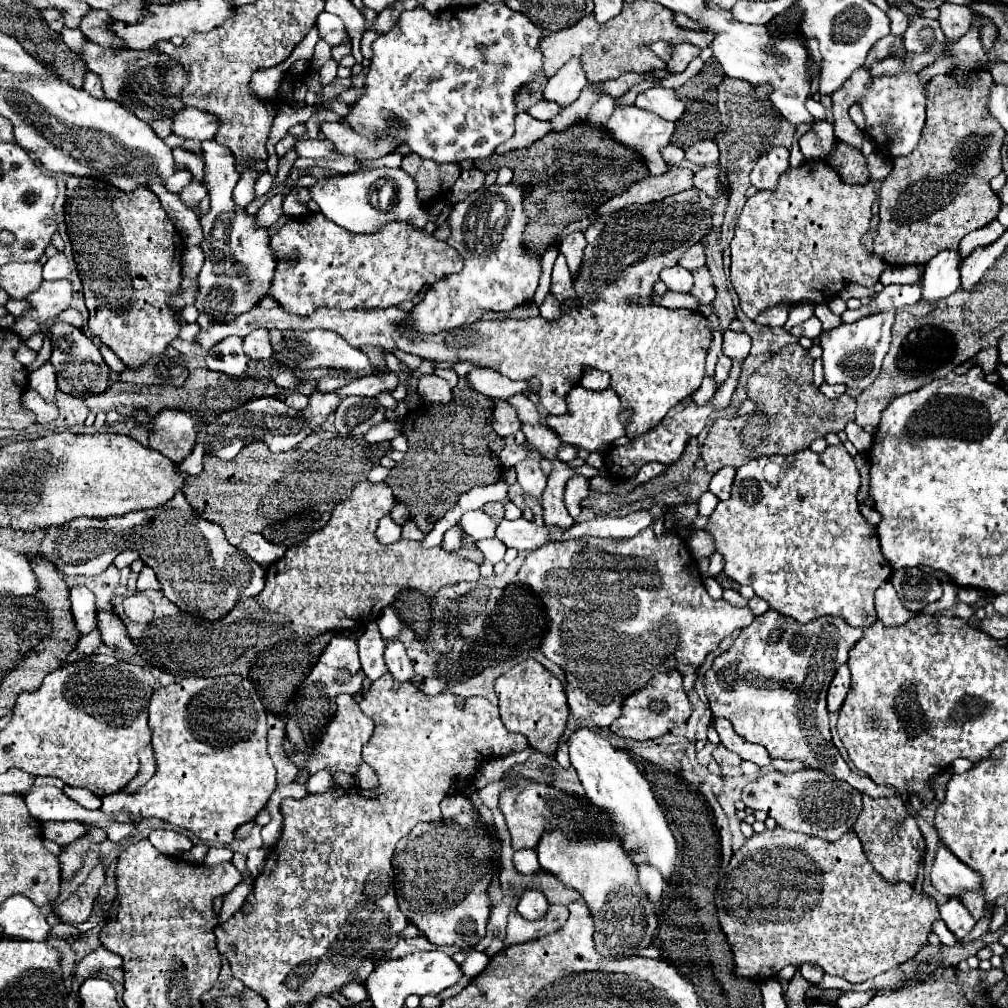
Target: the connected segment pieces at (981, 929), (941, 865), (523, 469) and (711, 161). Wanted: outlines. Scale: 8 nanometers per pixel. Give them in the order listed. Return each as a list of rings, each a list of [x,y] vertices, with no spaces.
[[[986,915],[982,921],[978,921],[978,923],[974,925],[974,929],[970,931],[970,935],[966,935],[966,937],[964,937],[961,942],[968,943],[968,941],[974,941],[974,939],[978,939],[980,935],[988,933],[988,925],[990,925],[990,915]]]
[[[940,845],[936,859],[934,859],[932,885],[948,897],[960,897],[966,891],[984,893],[982,891],[982,877],[978,873],[974,873],[968,865],[964,865],[944,845]]]
[[[524,441],[524,447],[528,449],[528,455],[524,461],[516,463],[516,475],[518,475],[518,483],[522,485],[522,489],[534,497],[540,497],[547,485],[546,475],[540,469],[540,461],[544,459],[542,453],[538,449],[534,449],[534,445],[530,445],[528,441]]]
[[[698,141],[690,147],[686,147],[686,159],[690,159],[696,165],[716,165],[718,163],[718,145],[714,141]]]

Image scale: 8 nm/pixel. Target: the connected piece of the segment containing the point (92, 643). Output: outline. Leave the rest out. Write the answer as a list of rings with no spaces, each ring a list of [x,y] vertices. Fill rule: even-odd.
[[[92,631],[90,635],[80,637],[78,647],[76,647],[74,651],[70,651],[70,655],[66,657],[64,665],[66,665],[66,663],[74,663],[74,661],[78,661],[78,659],[82,659],[82,657],[92,655],[92,653],[98,649],[98,645],[100,645],[100,643],[102,643],[102,641],[100,641],[100,633],[98,633],[98,631]]]

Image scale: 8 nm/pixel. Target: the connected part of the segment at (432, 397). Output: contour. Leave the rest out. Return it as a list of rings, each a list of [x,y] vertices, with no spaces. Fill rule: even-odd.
[[[422,375],[420,377],[420,397],[426,403],[448,403],[452,399],[452,391],[444,379],[436,375]]]

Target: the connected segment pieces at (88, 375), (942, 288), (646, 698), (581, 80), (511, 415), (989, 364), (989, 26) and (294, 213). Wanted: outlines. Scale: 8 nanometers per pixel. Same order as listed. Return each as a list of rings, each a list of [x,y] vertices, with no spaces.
[[[54,323],[50,329],[50,341],[52,341],[52,365],[56,367],[56,379],[58,379],[58,389],[76,395],[76,397],[86,397],[86,395],[98,395],[106,391],[108,385],[108,375],[110,369],[104,363],[98,345],[94,345],[92,339],[88,339],[80,329],[74,329],[70,333],[70,323]]]
[[[942,251],[926,263],[922,299],[934,303],[952,295],[960,287],[962,257],[958,251]]]
[[[668,671],[668,673],[656,675],[648,683],[648,687],[636,691],[634,695],[630,695],[624,701],[622,715],[612,723],[610,731],[616,733],[618,737],[630,737],[630,739],[646,741],[646,739],[660,737],[660,735],[668,733],[670,729],[686,723],[690,713],[692,713],[692,705],[688,701],[688,695],[682,689],[682,675],[678,675],[678,671]]]
[[[578,57],[570,59],[556,75],[548,79],[544,85],[542,97],[546,101],[554,101],[558,105],[570,105],[578,99],[580,91],[586,87],[586,73],[582,69],[582,61]]]
[[[504,401],[504,403],[494,411],[492,429],[494,429],[500,437],[508,437],[508,435],[520,431],[520,421],[518,421],[518,417],[516,417],[516,411],[510,407],[508,401]]]
[[[982,349],[978,355],[974,355],[974,359],[970,359],[970,365],[982,367],[984,373],[992,373],[996,369],[996,363],[998,363],[998,351],[996,349]]]
[[[982,17],[982,21],[984,21],[984,27],[982,27],[982,43],[986,45],[986,47],[990,47],[990,43],[994,43],[994,35],[998,35],[998,29],[996,29],[996,25],[992,23],[992,21],[988,21],[988,17]]]
[[[292,189],[292,193],[288,193],[283,201],[283,214],[296,218],[306,213],[309,213],[307,206],[298,201],[298,189]]]

